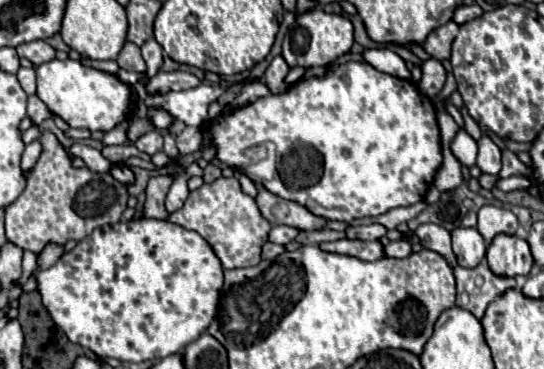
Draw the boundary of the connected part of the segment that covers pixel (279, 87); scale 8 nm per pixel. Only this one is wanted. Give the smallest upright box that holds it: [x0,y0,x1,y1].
[264,57,290,95]

